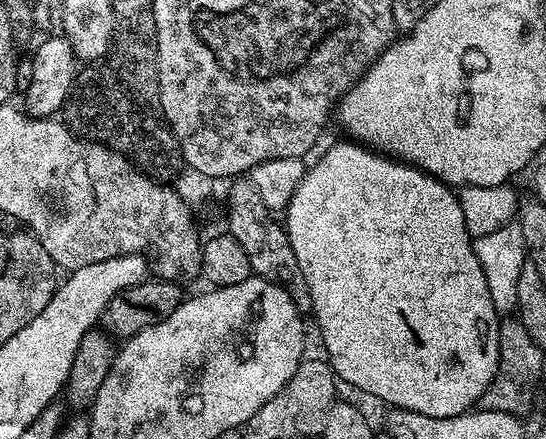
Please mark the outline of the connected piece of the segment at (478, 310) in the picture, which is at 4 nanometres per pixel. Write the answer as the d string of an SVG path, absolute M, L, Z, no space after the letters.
M354 141L335 143L319 160L308 166L307 174L297 185L285 212L287 236L297 253L297 265L307 282L311 294L311 311L323 338L325 358L335 370L336 376L351 387L372 395L391 407L409 409L413 413L425 413L425 417L457 417L466 415L478 404L479 398L490 387L499 372L499 325L501 316L495 310L493 297L489 297L489 285L485 285L485 273L477 253L473 237L467 231L465 215L459 204L458 194L440 179L394 157L376 153L366 145Z

